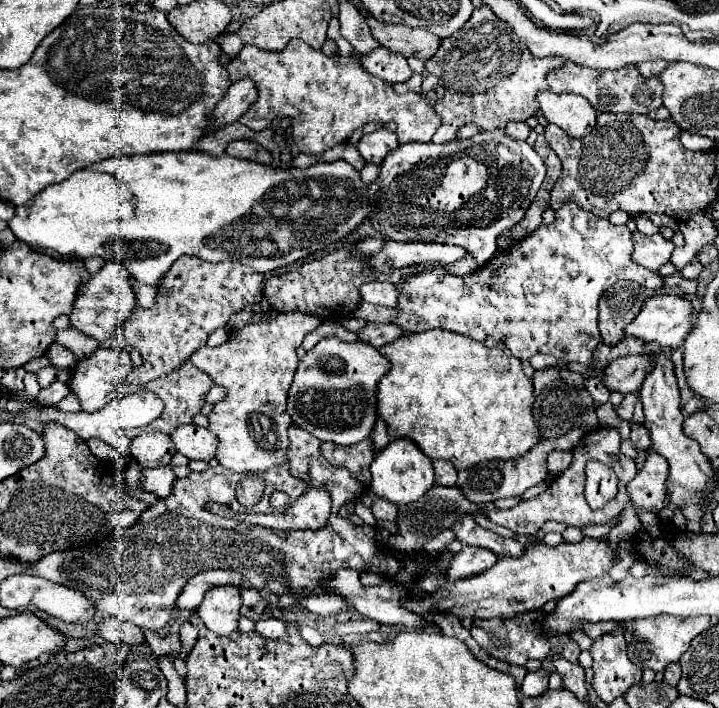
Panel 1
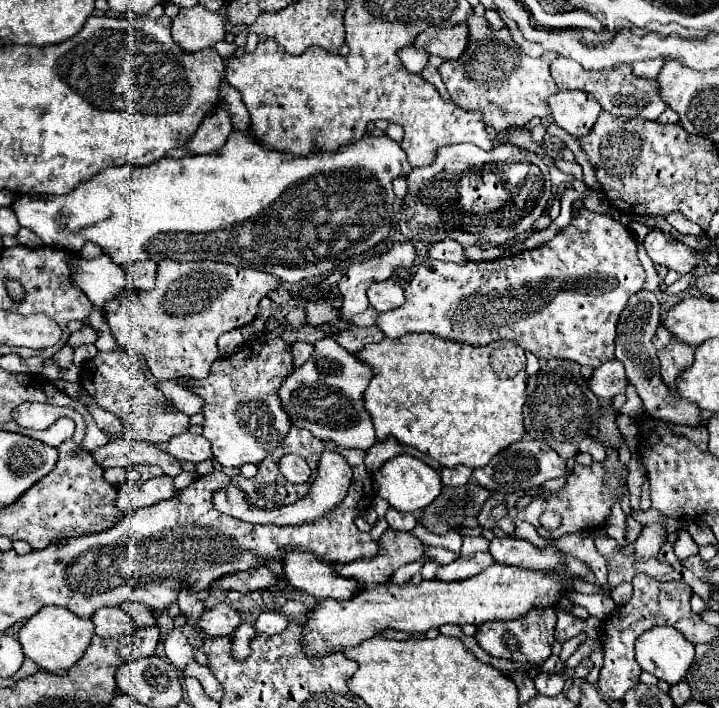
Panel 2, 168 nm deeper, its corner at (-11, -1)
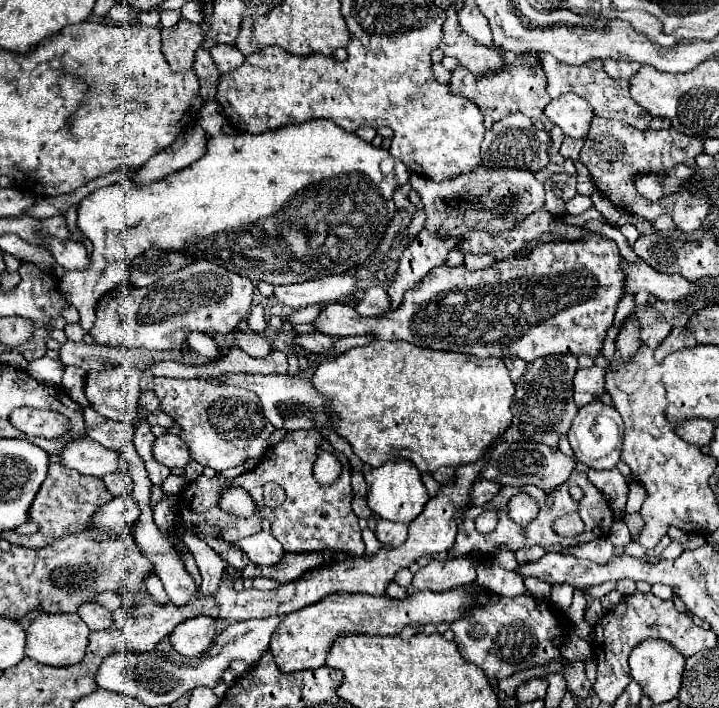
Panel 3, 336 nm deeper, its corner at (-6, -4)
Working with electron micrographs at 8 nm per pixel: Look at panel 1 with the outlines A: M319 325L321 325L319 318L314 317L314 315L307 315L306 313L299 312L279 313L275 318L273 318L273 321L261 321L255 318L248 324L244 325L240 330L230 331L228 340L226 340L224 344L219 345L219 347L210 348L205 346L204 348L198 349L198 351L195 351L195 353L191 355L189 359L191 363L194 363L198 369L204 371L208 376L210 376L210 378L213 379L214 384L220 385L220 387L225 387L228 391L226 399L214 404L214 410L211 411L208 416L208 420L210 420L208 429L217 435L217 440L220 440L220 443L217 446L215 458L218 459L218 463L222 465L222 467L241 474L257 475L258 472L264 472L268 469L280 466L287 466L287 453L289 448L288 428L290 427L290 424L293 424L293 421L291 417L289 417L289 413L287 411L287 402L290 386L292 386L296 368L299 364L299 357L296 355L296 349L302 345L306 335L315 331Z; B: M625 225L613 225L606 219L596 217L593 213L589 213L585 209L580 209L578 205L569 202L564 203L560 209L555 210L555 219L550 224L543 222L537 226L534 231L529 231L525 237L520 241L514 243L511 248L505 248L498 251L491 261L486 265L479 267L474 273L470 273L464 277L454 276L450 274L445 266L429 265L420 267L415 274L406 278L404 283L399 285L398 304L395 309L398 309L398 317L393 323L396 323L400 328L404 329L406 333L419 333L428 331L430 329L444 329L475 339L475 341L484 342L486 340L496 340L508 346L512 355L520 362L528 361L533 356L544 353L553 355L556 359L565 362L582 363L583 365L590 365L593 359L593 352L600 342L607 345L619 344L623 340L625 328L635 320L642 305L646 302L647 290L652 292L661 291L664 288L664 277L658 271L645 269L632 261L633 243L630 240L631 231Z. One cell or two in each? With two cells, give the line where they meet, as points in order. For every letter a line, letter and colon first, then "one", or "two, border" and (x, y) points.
A: one
B: two, border (646, 290), (634, 280), (621, 279), (615, 282), (598, 299), (597, 324), (603, 341)

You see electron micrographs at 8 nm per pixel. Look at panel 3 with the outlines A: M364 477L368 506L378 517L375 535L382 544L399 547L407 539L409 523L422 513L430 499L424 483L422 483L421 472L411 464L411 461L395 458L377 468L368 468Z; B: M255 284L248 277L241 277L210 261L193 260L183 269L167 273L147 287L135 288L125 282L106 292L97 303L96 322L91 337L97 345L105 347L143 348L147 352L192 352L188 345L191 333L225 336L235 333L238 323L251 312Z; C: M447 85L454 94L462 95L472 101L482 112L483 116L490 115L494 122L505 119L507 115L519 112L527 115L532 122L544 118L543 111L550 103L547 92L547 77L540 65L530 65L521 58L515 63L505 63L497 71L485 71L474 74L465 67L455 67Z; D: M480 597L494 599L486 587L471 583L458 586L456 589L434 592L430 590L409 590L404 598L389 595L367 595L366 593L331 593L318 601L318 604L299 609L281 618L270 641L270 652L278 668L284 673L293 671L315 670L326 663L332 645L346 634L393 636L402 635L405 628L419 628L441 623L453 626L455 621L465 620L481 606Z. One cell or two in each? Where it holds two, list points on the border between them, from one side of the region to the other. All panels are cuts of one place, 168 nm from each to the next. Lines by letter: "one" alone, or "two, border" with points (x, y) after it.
A: two, border (378, 518), (381, 517), (408, 524)
B: one
C: one
D: one

